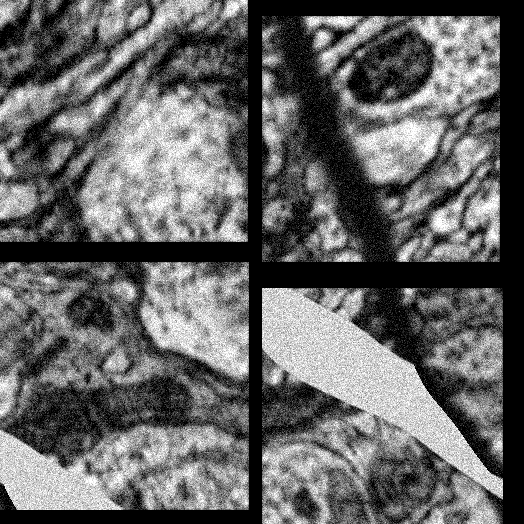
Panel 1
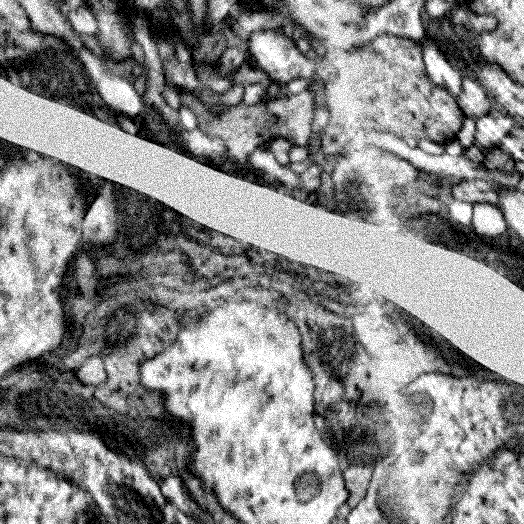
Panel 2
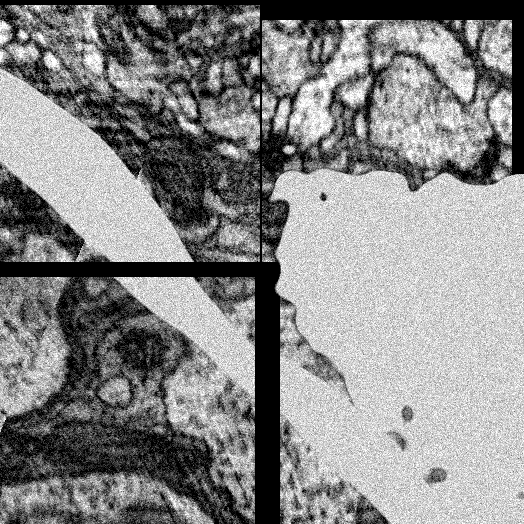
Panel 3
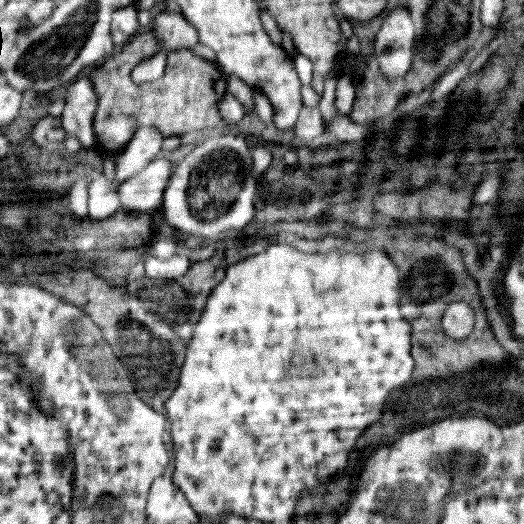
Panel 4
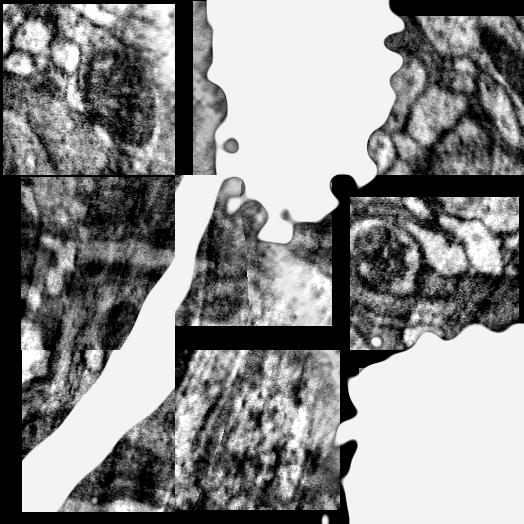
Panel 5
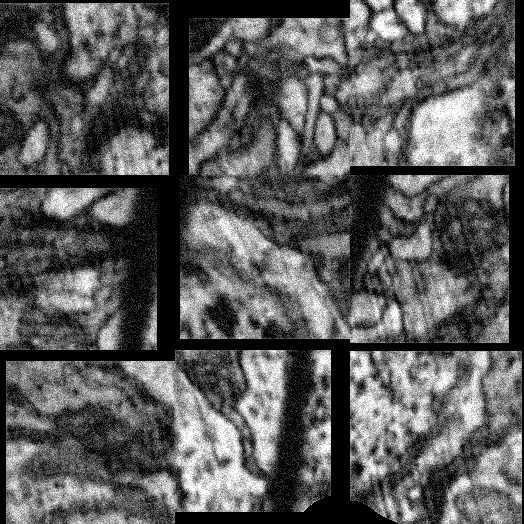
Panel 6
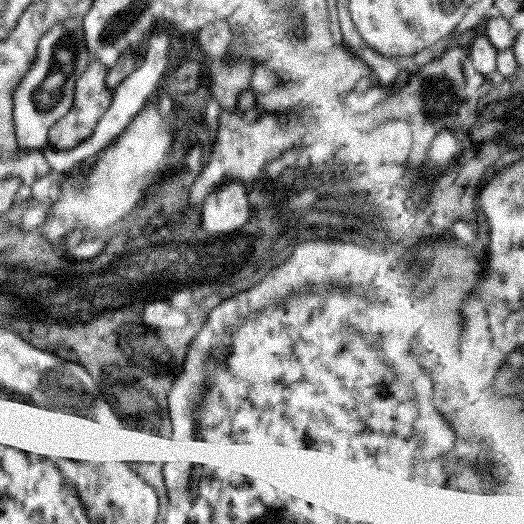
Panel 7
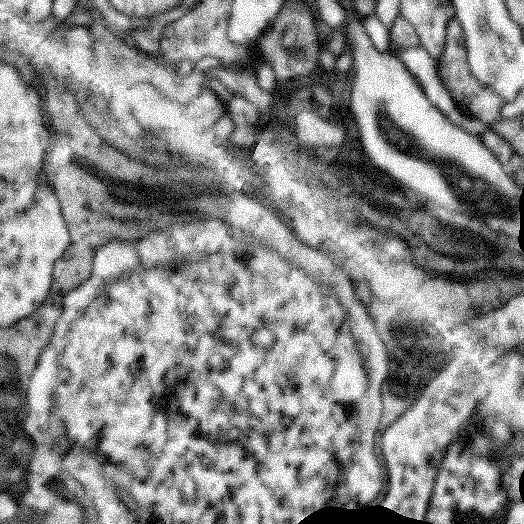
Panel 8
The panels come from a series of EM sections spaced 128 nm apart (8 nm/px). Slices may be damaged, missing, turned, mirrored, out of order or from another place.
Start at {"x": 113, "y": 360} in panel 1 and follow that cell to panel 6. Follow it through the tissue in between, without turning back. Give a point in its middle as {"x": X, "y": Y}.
{"x": 32, "y": 149}

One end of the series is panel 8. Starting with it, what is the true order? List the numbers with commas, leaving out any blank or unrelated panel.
8, 7, 6, 5, 4, 3, 2, 1

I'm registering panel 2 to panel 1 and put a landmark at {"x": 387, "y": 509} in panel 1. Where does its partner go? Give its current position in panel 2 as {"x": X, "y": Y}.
{"x": 369, "y": 462}

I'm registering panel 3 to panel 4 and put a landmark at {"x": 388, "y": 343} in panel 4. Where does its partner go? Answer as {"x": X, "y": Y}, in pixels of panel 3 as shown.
{"x": 176, "y": 400}

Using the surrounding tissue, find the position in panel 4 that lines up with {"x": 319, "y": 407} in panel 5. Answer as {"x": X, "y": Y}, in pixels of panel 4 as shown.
{"x": 272, "y": 354}

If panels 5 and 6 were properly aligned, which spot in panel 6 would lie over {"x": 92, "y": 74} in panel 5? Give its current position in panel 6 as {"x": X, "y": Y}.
{"x": 493, "y": 212}

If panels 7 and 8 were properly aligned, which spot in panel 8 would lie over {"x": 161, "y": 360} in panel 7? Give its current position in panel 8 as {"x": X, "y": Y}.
{"x": 390, "y": 331}

